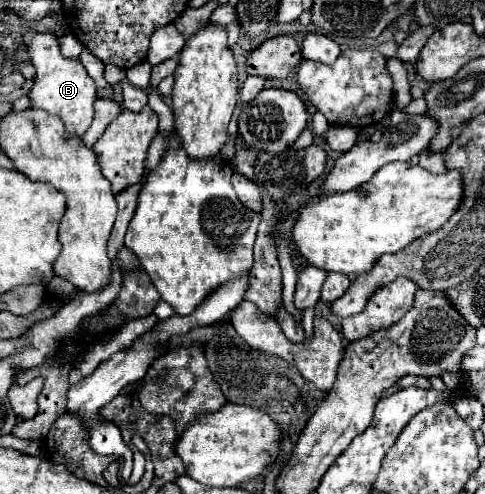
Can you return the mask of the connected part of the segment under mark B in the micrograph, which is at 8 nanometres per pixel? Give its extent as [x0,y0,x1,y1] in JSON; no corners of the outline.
[23,33,97,137]

